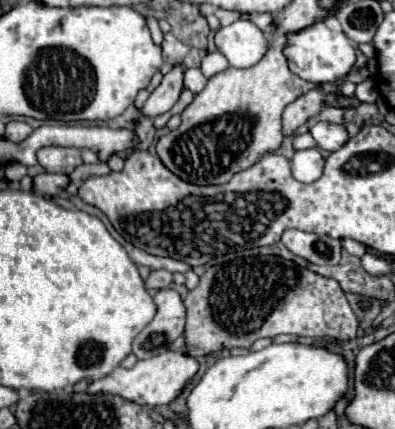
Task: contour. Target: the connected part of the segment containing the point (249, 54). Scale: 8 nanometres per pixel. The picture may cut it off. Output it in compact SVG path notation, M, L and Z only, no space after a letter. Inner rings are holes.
M236 21L228 27L220 27L214 37L216 49L228 59L232 67L252 67L256 65L266 49L268 41L264 33L250 21Z

